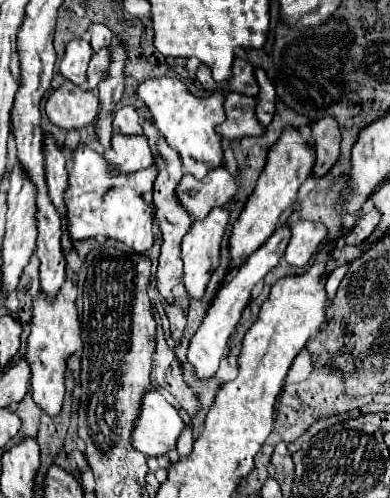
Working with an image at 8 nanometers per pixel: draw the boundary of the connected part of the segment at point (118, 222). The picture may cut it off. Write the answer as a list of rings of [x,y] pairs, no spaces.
[[[81,144],[73,152],[73,164],[69,170],[69,188],[65,190],[65,208],[69,220],[71,240],[85,240],[95,236],[115,238],[137,252],[147,252],[153,244],[155,208],[143,200],[145,192],[153,190],[157,170],[145,168],[133,174],[109,174],[109,164],[101,154]]]

